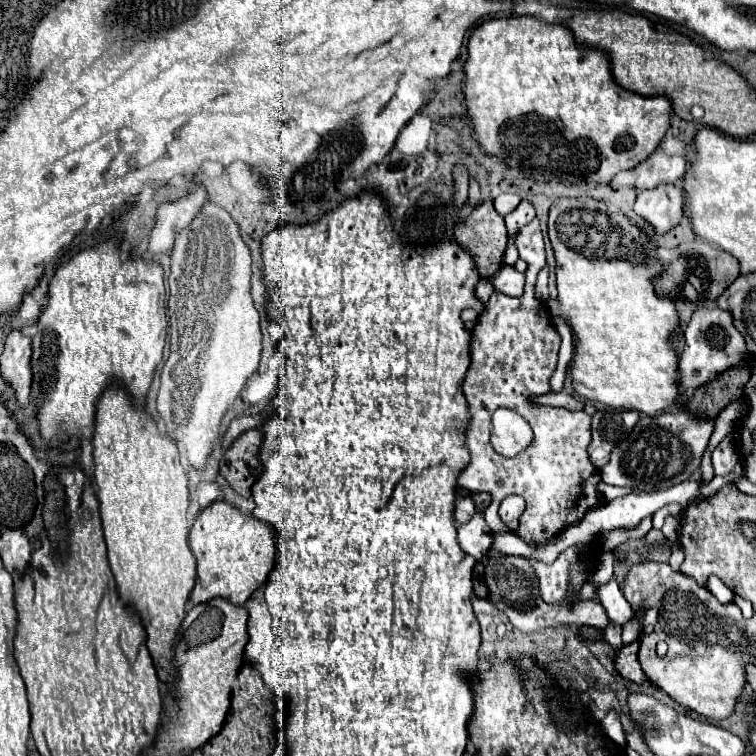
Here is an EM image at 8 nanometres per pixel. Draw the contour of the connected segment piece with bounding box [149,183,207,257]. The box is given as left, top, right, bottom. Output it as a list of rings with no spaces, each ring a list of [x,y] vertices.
[[[199,183],[191,193],[187,193],[177,201],[159,203],[155,225],[151,229],[151,239],[149,239],[149,255],[157,257],[161,253],[171,253],[175,235],[193,221],[193,215],[199,213],[201,209],[199,205],[203,205],[205,199],[207,191]]]

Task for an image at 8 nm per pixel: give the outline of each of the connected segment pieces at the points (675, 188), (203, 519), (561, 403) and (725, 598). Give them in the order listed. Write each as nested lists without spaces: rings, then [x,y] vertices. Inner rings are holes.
[[[681,183],[673,185],[657,185],[657,189],[645,189],[637,193],[635,213],[641,215],[647,223],[651,223],[657,233],[667,233],[673,229],[681,217],[685,207],[685,191]]]
[[[215,501],[213,505],[209,505],[207,509],[199,513],[197,521],[193,523],[189,531],[189,547],[197,561],[197,583],[189,597],[189,601],[195,605],[205,603],[215,597],[227,599],[233,605],[243,605],[257,591],[257,587],[261,587],[267,581],[269,571],[275,567],[275,555],[277,555],[275,553],[275,531],[267,523],[255,517],[243,515],[239,509],[235,509],[233,505],[225,501]]]
[[[565,389],[561,391],[549,391],[547,395],[543,397],[537,397],[537,403],[539,405],[553,405],[553,407],[565,407],[569,411],[579,411],[583,409],[583,401],[575,401],[573,395]]]
[[[709,577],[707,581],[707,589],[721,601],[721,603],[729,603],[733,601],[733,593],[727,589],[727,585],[723,581],[719,581],[719,577]]]

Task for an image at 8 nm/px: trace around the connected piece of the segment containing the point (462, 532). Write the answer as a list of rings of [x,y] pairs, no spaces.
[[[475,513],[475,517],[457,527],[457,535],[459,535],[459,545],[465,553],[473,555],[475,559],[481,559],[487,555],[491,543],[493,543],[493,531],[487,533],[487,523],[483,519],[481,513]]]

